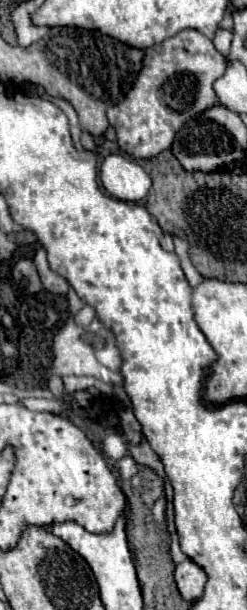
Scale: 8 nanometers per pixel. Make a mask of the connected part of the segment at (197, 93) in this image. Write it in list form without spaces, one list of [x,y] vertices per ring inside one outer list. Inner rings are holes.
[[[182,30],[146,50],[144,68],[126,98],[108,110],[118,146],[132,158],[152,158],[172,146],[174,134],[188,120],[218,104],[212,84],[226,70],[228,60],[214,48],[212,40],[198,30]]]

